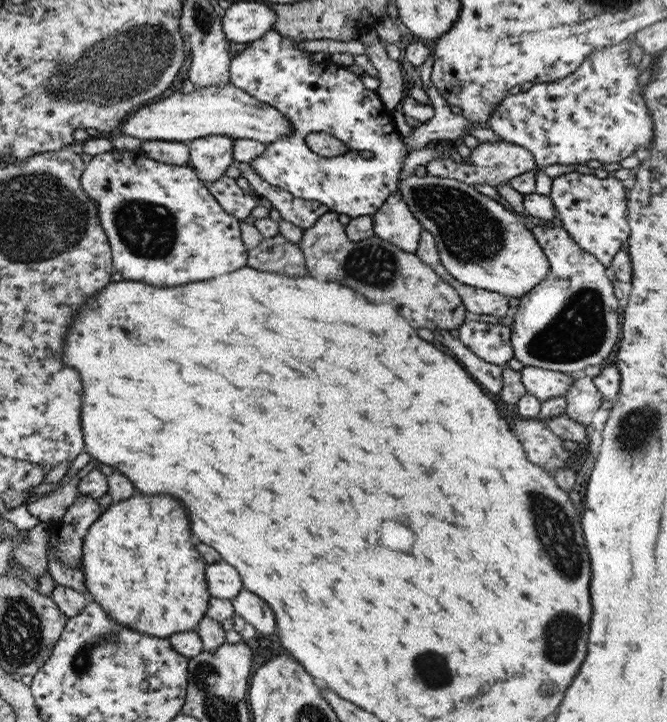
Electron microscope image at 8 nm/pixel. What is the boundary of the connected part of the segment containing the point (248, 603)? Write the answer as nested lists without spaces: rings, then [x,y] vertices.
[[[243,588],[231,602],[234,608],[234,615],[238,615],[239,618],[248,622],[248,625],[251,625],[260,635],[268,636],[276,631],[274,612],[256,594]]]

